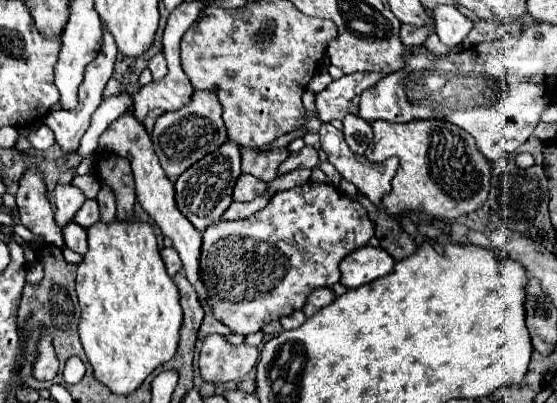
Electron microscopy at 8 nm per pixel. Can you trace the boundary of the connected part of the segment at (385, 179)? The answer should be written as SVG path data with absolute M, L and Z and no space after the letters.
M322 125L320 131L318 131L318 135L320 135L320 145L322 145L324 153L328 155L328 161L336 167L336 171L338 171L346 181L352 181L352 183L358 187L360 193L364 193L368 199L372 199L372 203L378 203L378 205L380 205L382 195L386 195L386 193L390 191L390 183L392 183L392 179L394 179L394 175L396 175L396 169L398 169L398 159L396 159L396 157L390 157L390 159L386 159L386 161L382 161L382 163L372 163L372 161L368 161L364 155L354 153L354 151L346 145L342 131L334 129L332 125Z

